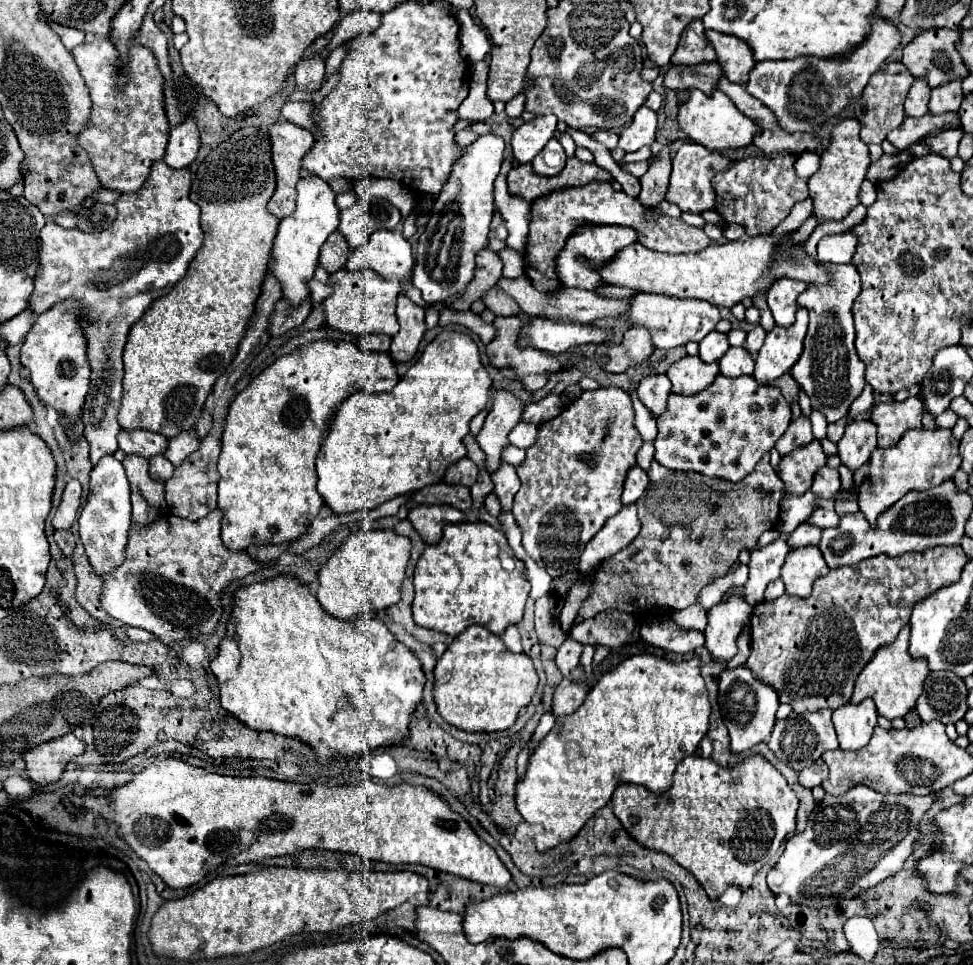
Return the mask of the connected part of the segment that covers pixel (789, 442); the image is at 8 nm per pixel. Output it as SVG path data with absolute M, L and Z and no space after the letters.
M801 414L799 418L795 418L795 420L789 424L787 432L777 440L775 448L777 448L777 452L783 456L783 454L795 450L797 446L809 444L811 440L813 440L813 434L811 434L811 420L809 420L809 416Z

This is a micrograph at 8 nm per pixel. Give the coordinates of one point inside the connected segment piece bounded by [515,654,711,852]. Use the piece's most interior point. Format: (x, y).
(642, 718)

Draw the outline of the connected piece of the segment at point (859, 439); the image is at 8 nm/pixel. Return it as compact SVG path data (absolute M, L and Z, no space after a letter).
M855 420L847 424L843 438L837 442L837 454L849 470L861 468L877 448L877 426L871 420Z

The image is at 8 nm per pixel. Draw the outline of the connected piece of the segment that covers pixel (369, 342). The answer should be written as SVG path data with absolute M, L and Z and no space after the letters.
M367 334L359 338L359 346L367 352L389 352L391 336L387 334Z

